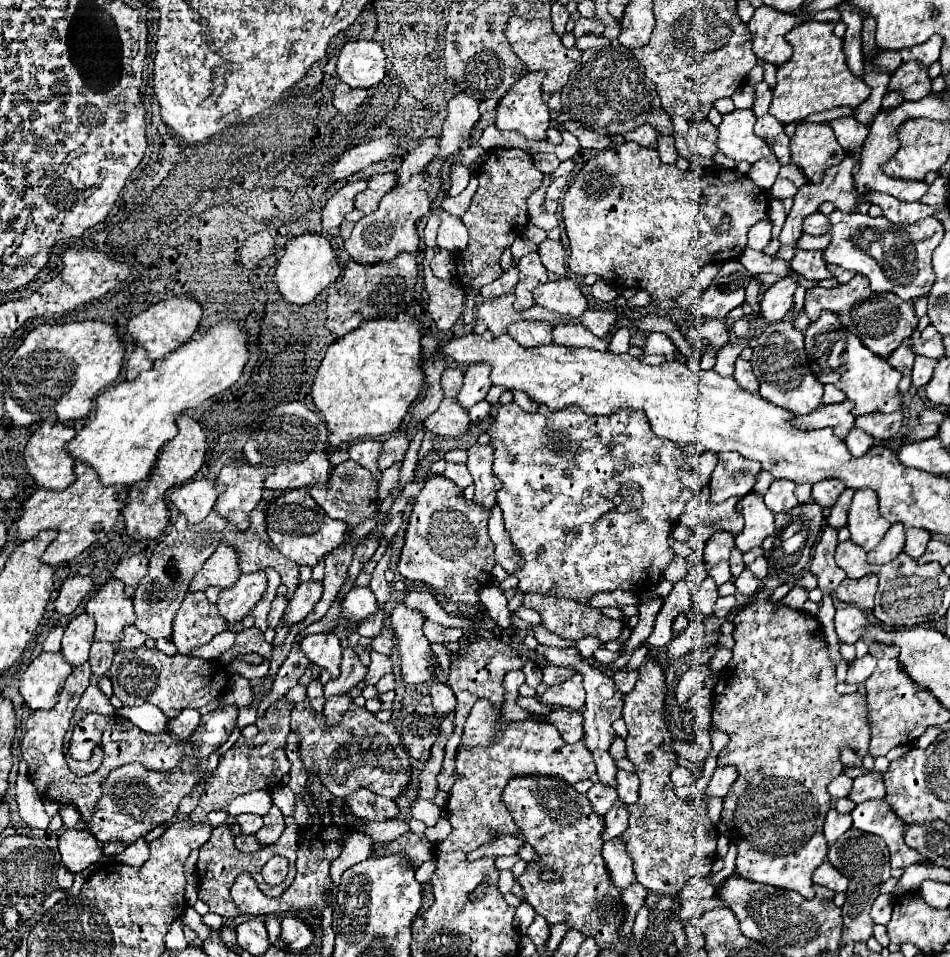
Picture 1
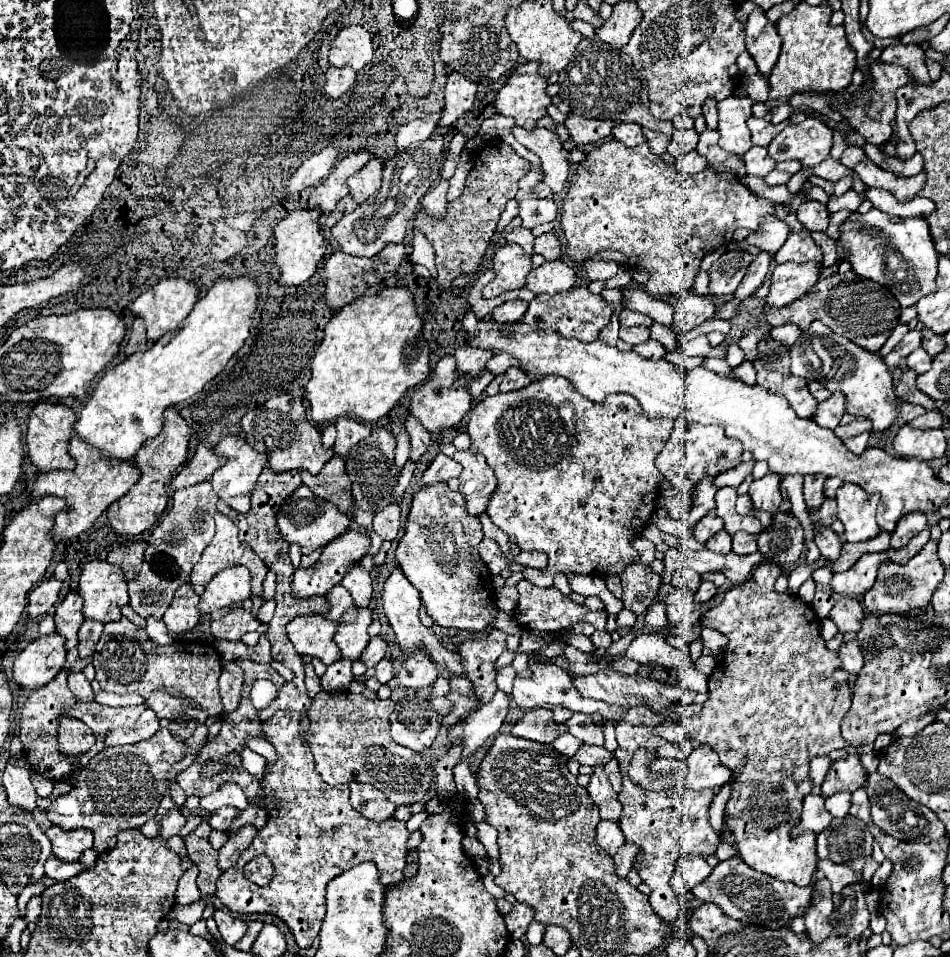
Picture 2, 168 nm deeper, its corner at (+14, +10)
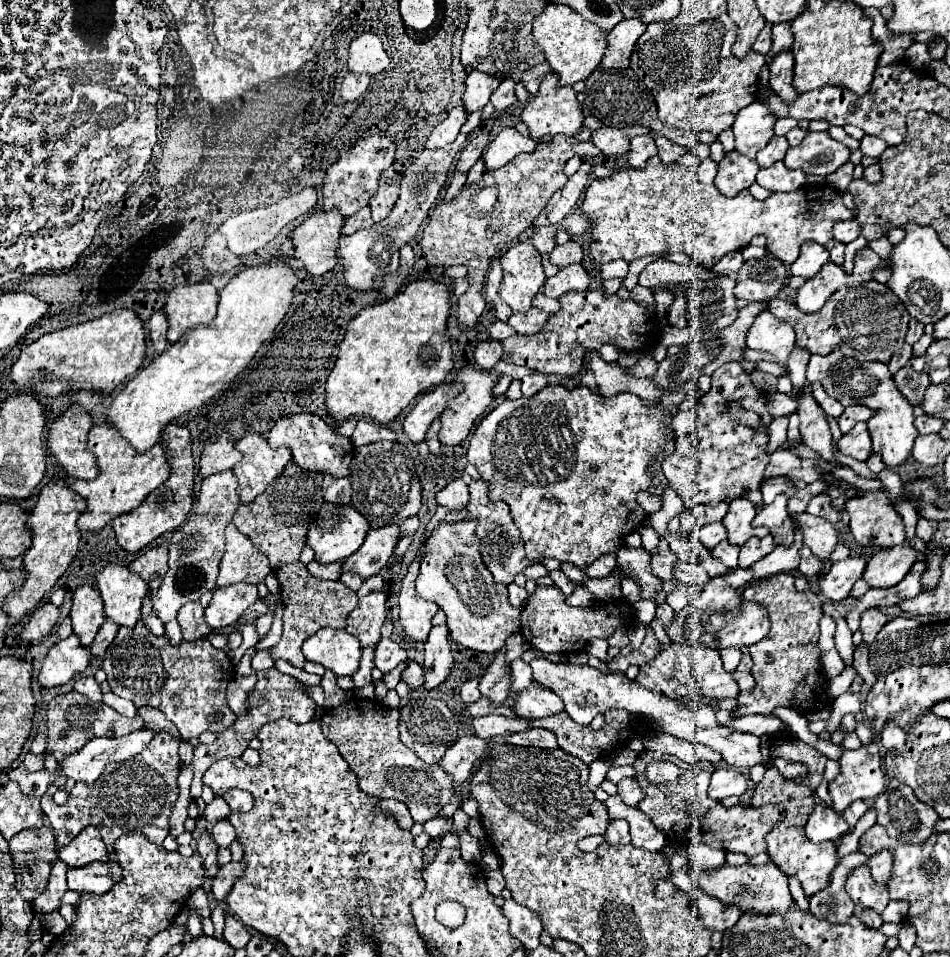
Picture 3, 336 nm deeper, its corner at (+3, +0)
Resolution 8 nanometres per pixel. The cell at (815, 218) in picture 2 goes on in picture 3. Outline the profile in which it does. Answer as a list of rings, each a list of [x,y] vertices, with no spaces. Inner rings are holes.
[[[855,218],[853,220],[847,220],[847,222],[837,222],[835,228],[833,228],[835,240],[839,240],[843,244],[849,244],[849,242],[857,240],[859,234],[861,234],[861,228],[859,228],[859,224],[857,224]]]

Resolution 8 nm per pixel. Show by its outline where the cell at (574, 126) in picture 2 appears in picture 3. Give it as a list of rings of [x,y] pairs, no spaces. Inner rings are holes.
[[[627,126],[627,128],[599,128],[593,132],[591,142],[607,156],[617,156],[629,152],[631,138],[637,134],[651,134],[649,128],[645,126]]]

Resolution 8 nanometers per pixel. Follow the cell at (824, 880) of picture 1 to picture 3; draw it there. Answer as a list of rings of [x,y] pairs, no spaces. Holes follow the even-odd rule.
[[[863,864],[853,870],[853,874],[847,878],[847,894],[855,904],[863,904],[867,908],[873,908],[875,912],[883,912],[889,904],[889,892],[885,884],[877,884],[869,872],[869,868]]]

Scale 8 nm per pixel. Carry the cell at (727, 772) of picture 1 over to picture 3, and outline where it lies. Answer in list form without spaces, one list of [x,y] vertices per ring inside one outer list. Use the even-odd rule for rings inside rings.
[[[717,768],[711,776],[709,798],[723,800],[727,796],[743,796],[749,790],[749,778],[735,768]]]

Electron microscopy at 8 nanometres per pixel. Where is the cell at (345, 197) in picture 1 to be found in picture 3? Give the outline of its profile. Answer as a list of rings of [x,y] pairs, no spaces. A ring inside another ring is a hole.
[[[385,136],[385,140],[359,140],[357,146],[339,156],[335,164],[331,164],[325,172],[323,180],[323,210],[339,208],[343,216],[351,216],[361,208],[369,206],[369,198],[379,188],[379,176],[387,170],[395,160],[395,142]]]

